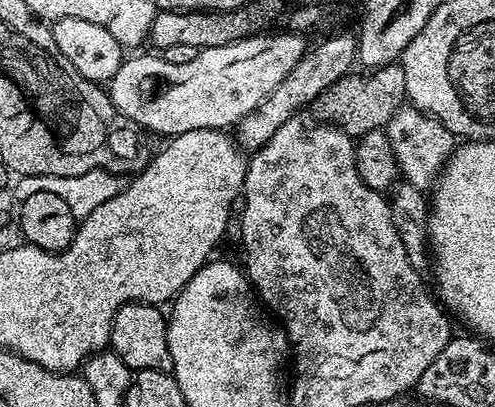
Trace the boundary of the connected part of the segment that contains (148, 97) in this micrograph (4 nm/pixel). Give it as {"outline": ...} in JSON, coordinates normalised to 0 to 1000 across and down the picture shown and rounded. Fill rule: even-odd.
{"outline":[[[525,79],[471,108],[446,108],[446,118],[414,118],[402,123],[398,138],[390,138],[390,147],[380,147],[374,157],[341,157],[341,147],[311,130],[281,133],[275,143],[259,140],[222,197],[224,253],[259,295],[273,300],[291,322],[307,319],[313,329],[352,334],[392,319],[473,312],[499,280],[509,280],[519,256],[533,251],[543,226],[552,226],[552,216],[560,216],[560,206],[568,206],[568,197],[576,197],[576,187],[584,187],[592,167],[600,167],[608,138],[620,123],[624,103],[622,96],[612,96],[618,91],[610,81],[574,81]]]}

